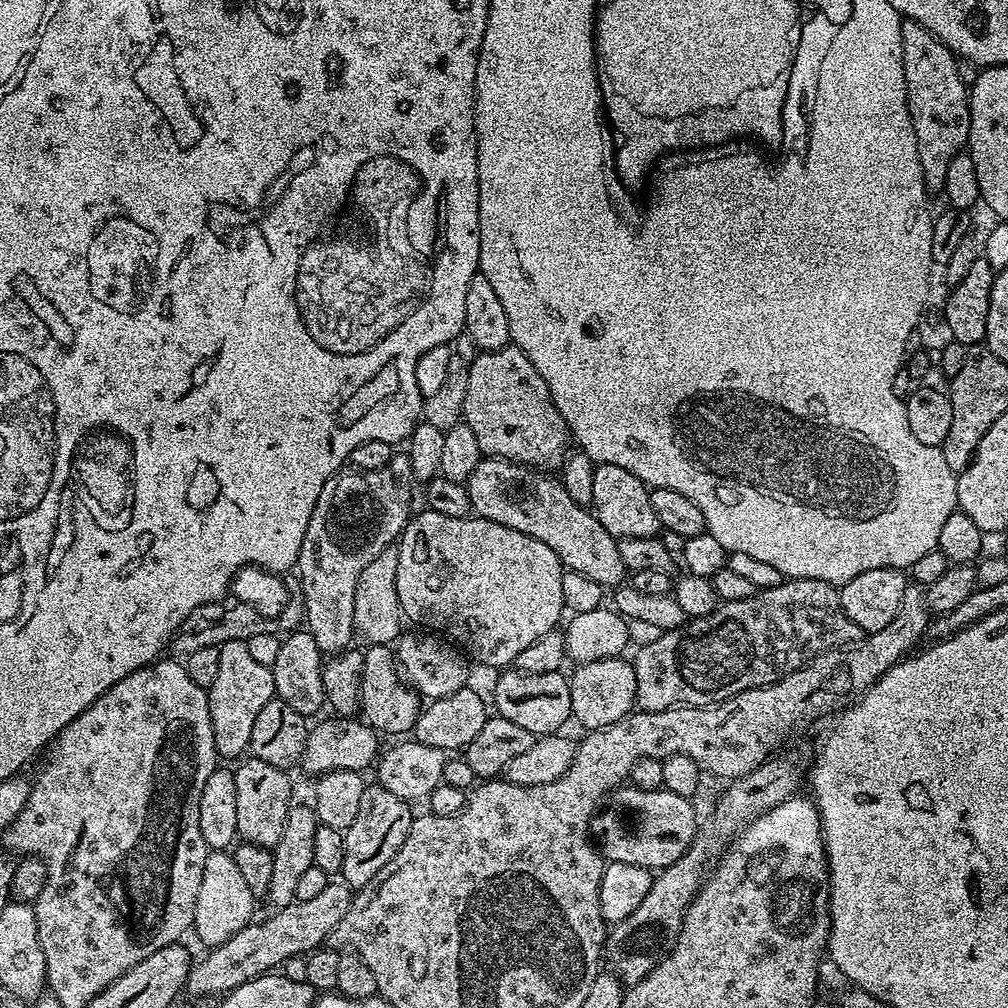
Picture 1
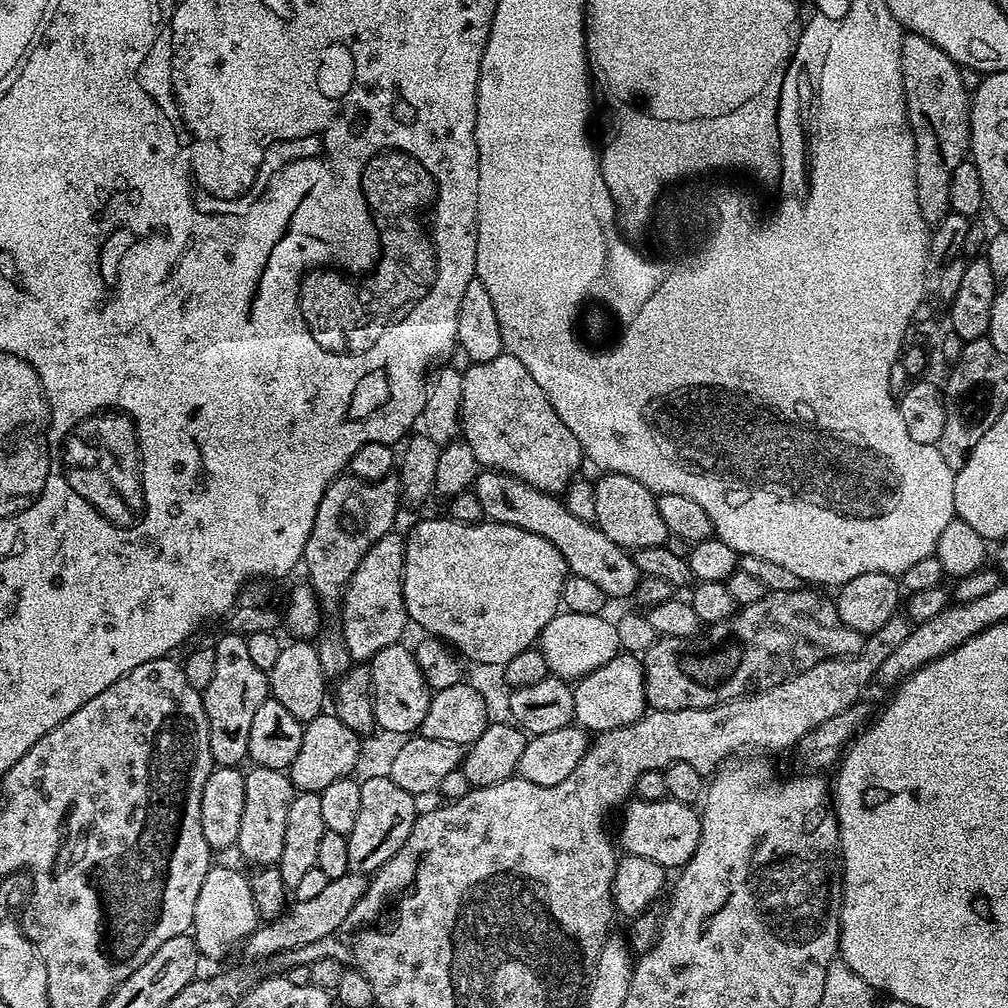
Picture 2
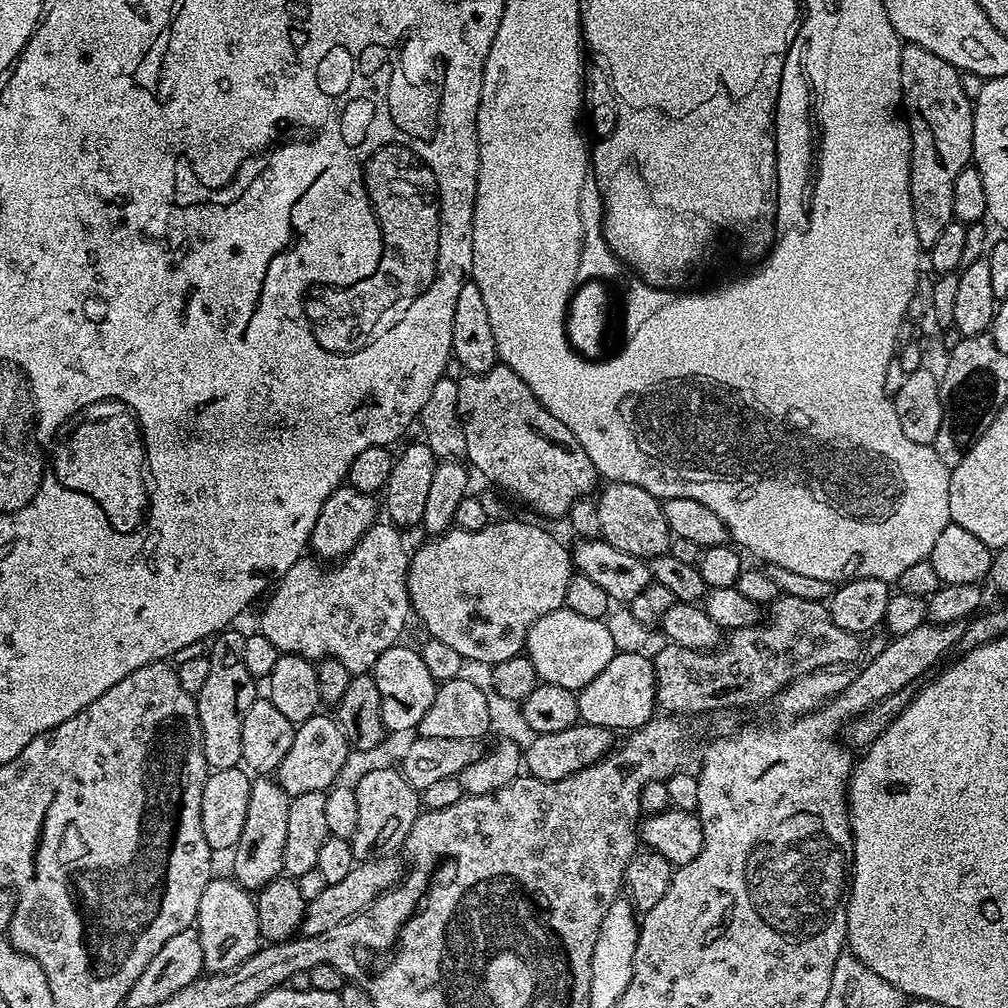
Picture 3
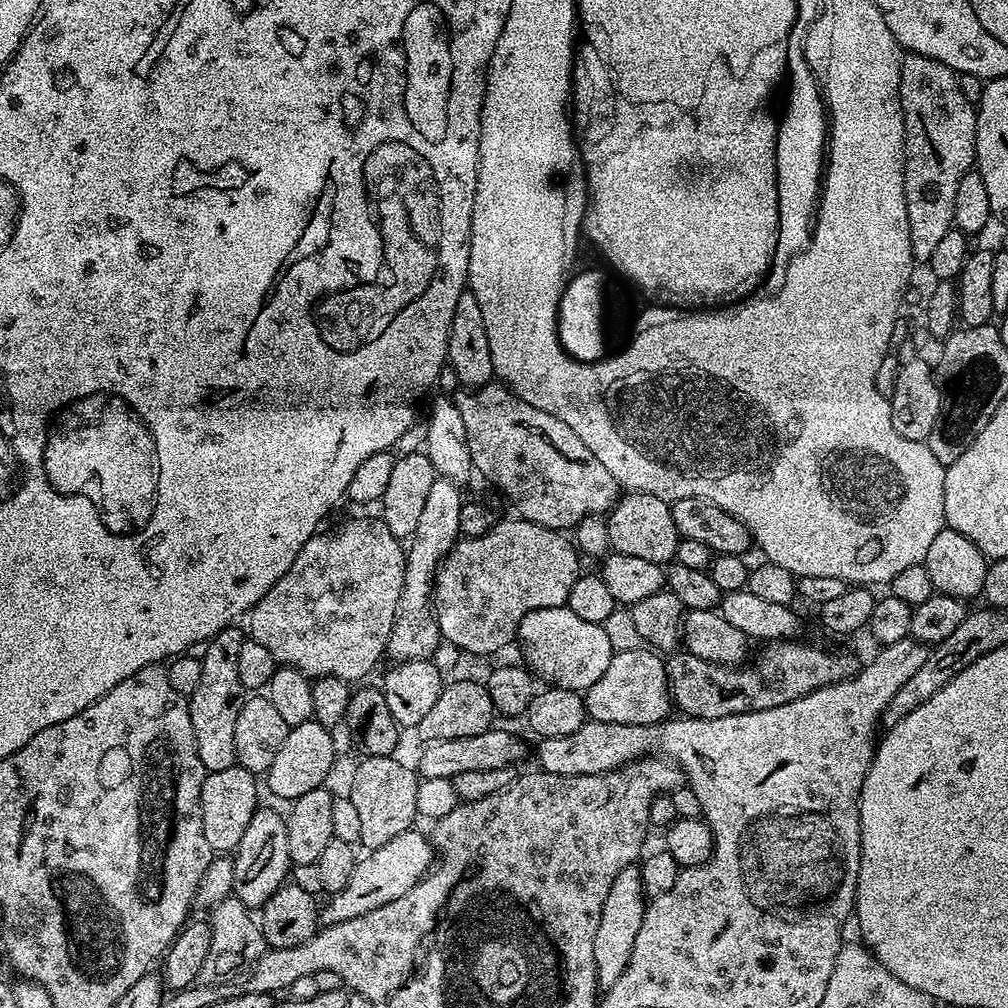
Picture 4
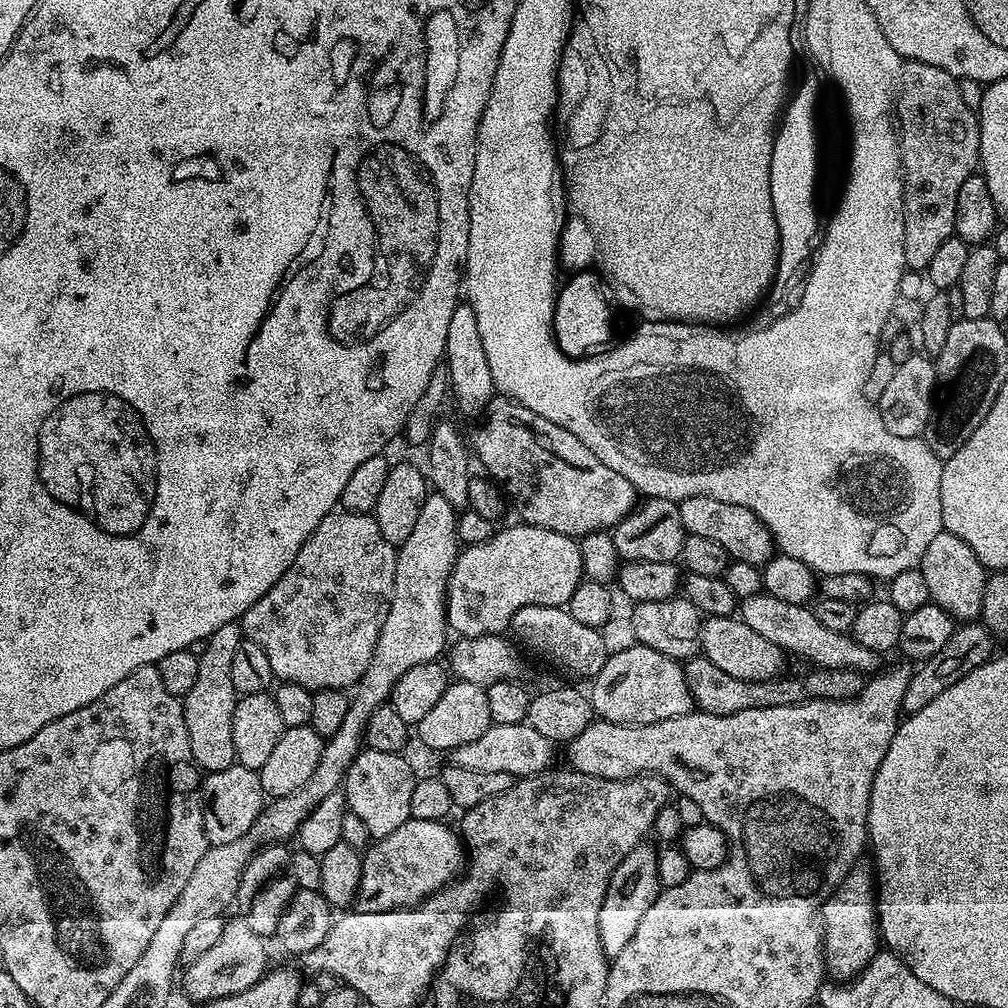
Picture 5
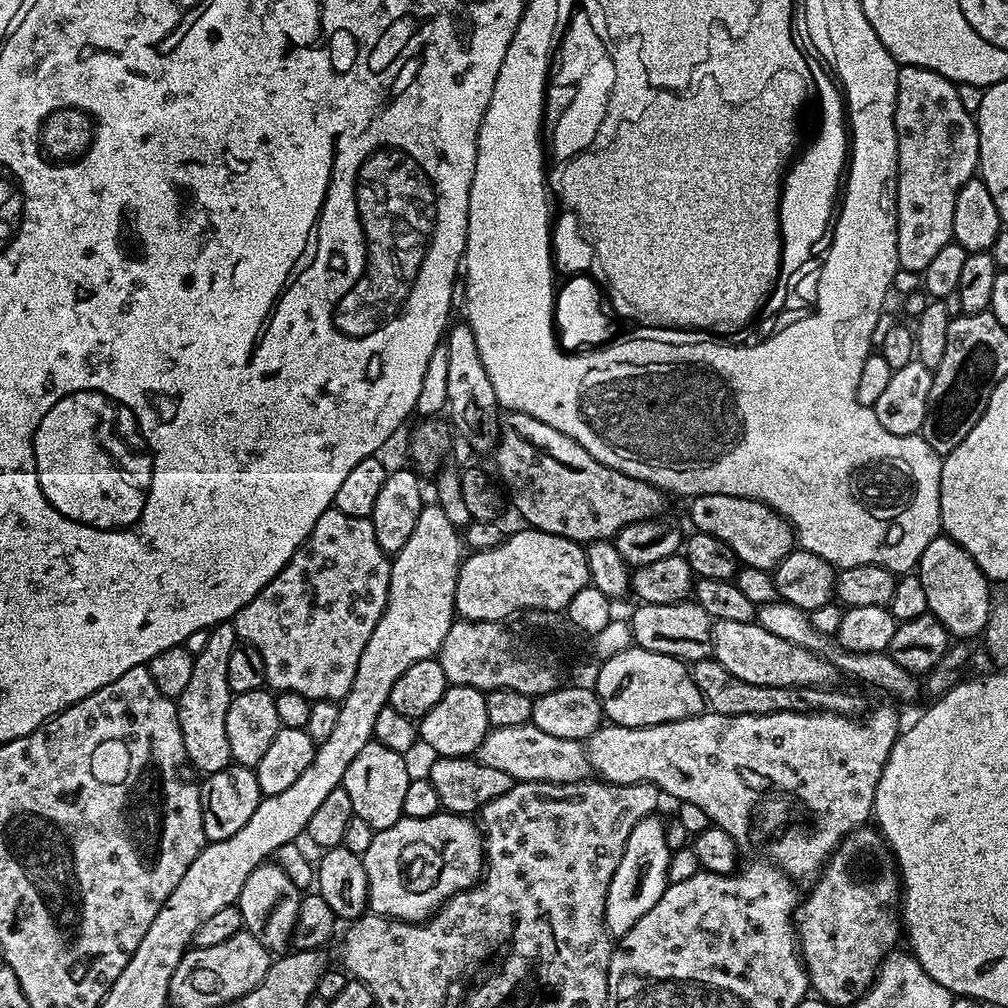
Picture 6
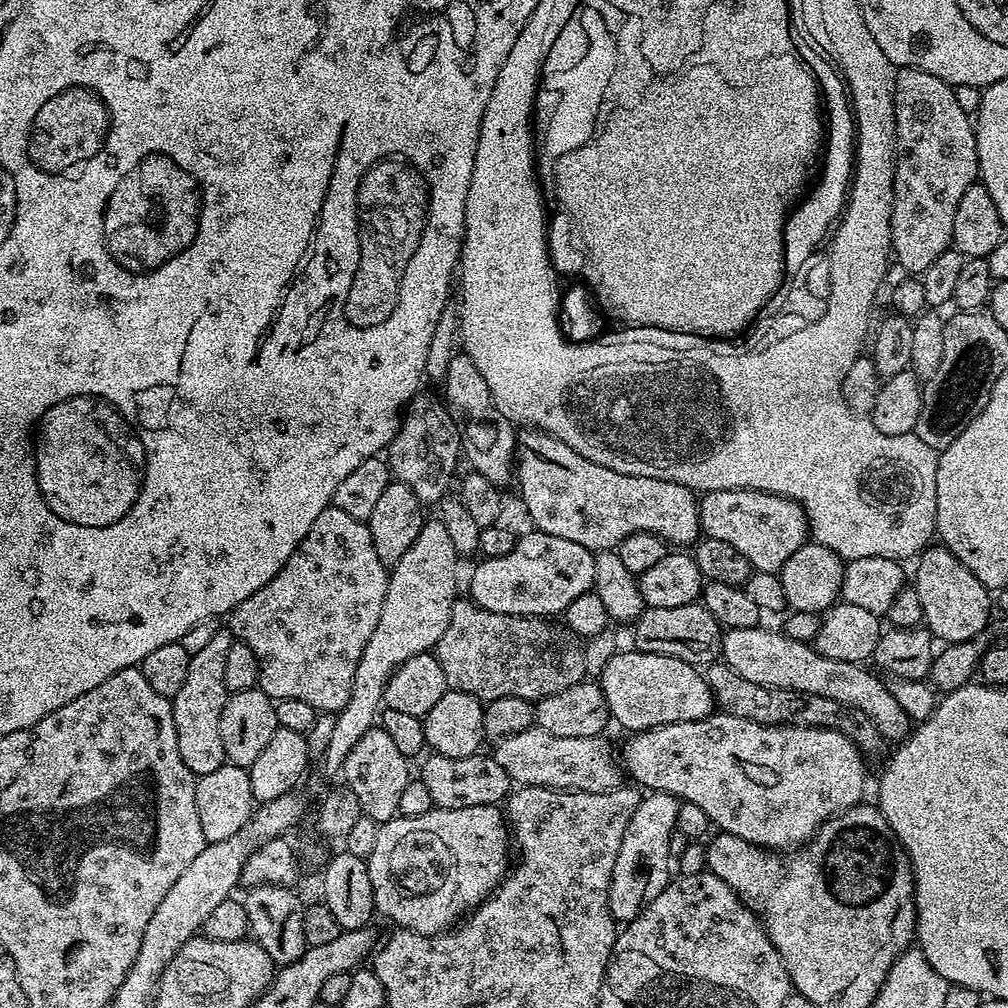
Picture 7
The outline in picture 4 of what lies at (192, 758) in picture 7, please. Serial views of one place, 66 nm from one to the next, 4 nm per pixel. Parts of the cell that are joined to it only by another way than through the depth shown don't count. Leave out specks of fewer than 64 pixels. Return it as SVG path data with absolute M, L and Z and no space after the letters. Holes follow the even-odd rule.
M236 626L223 628L207 641L200 662L202 679L198 681L198 690L187 697L190 722L194 726L194 742L198 746L198 758L202 758L205 773L226 770L237 764L234 725L238 722L238 710L242 710L246 699L246 690L238 678L238 653L242 651L246 636L238 629Z

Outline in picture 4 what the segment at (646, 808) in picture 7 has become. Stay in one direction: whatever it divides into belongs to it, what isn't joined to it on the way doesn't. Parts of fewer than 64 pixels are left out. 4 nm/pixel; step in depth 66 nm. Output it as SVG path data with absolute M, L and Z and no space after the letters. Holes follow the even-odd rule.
M639 867L623 868L614 878L610 886L610 894L606 894L606 902L602 906L602 918L598 922L598 930L594 938L594 962L598 974L598 985L607 990L622 978L622 970L630 962L630 954L634 950L634 938L638 938L638 930L642 926L646 897Z

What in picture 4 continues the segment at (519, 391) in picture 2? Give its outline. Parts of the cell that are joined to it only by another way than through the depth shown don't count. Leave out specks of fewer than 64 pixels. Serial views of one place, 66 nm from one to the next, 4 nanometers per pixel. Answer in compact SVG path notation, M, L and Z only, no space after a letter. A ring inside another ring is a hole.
M489 382L473 387L471 390L464 390L461 396L455 397L455 402L458 406L458 414L462 414L462 422L466 425L466 446L470 446L473 469L479 475L481 472L486 479L493 480L508 495L509 502L520 511L517 512L519 519L529 520L538 526L547 528L572 530L575 529L578 522L582 522L582 518L607 513L621 495L622 485L614 478L614 474L610 474L610 470L606 470L606 466L602 466L602 462L598 462L598 458L594 458L594 454L590 454L588 447L579 440L578 434L574 434L574 430L570 430L570 426L566 426L566 422L558 422L558 418L554 418L554 414L546 414L546 410L538 410L538 406L530 406L530 402L526 402L521 396L516 395L507 384Z

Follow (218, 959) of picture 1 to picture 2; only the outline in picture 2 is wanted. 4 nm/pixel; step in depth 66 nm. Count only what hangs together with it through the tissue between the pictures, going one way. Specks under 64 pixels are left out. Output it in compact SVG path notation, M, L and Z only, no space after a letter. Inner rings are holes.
M349 872L347 876L329 880L316 897L307 902L296 900L277 920L269 920L257 926L244 941L242 952L263 961L267 957L285 952L287 948L306 946L310 942L318 942L318 938L326 938L326 934L342 926L346 914L350 914L350 910L354 910L354 906L364 896L365 887L365 877L358 872Z

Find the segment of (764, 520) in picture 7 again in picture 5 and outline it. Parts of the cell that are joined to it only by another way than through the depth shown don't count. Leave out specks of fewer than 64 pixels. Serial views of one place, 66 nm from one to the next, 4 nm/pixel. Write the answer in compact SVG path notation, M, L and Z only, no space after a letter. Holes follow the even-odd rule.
M686 496L679 501L682 526L690 535L701 535L718 542L732 560L763 566L772 559L774 545L770 530L744 506L730 506L730 502L718 502L716 496Z

